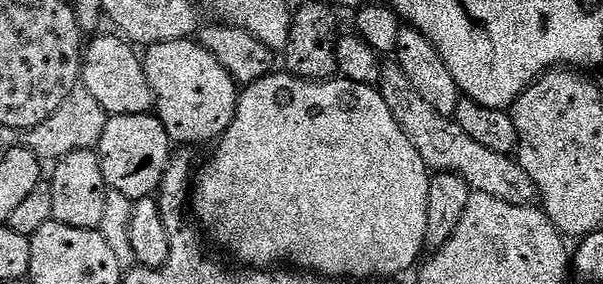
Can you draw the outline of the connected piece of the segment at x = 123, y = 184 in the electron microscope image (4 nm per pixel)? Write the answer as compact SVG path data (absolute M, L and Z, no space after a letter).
M153 113L116 114L108 118L96 153L107 187L137 200L151 197L162 183L172 157L172 143L164 124Z

